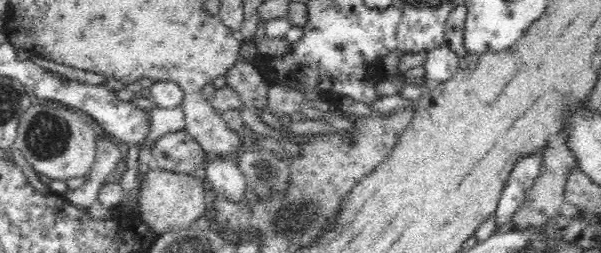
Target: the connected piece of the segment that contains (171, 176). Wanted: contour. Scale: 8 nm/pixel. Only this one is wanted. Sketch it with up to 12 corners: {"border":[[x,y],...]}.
{"border":[[148,170],[139,218],[165,234],[207,211],[201,175]]}

